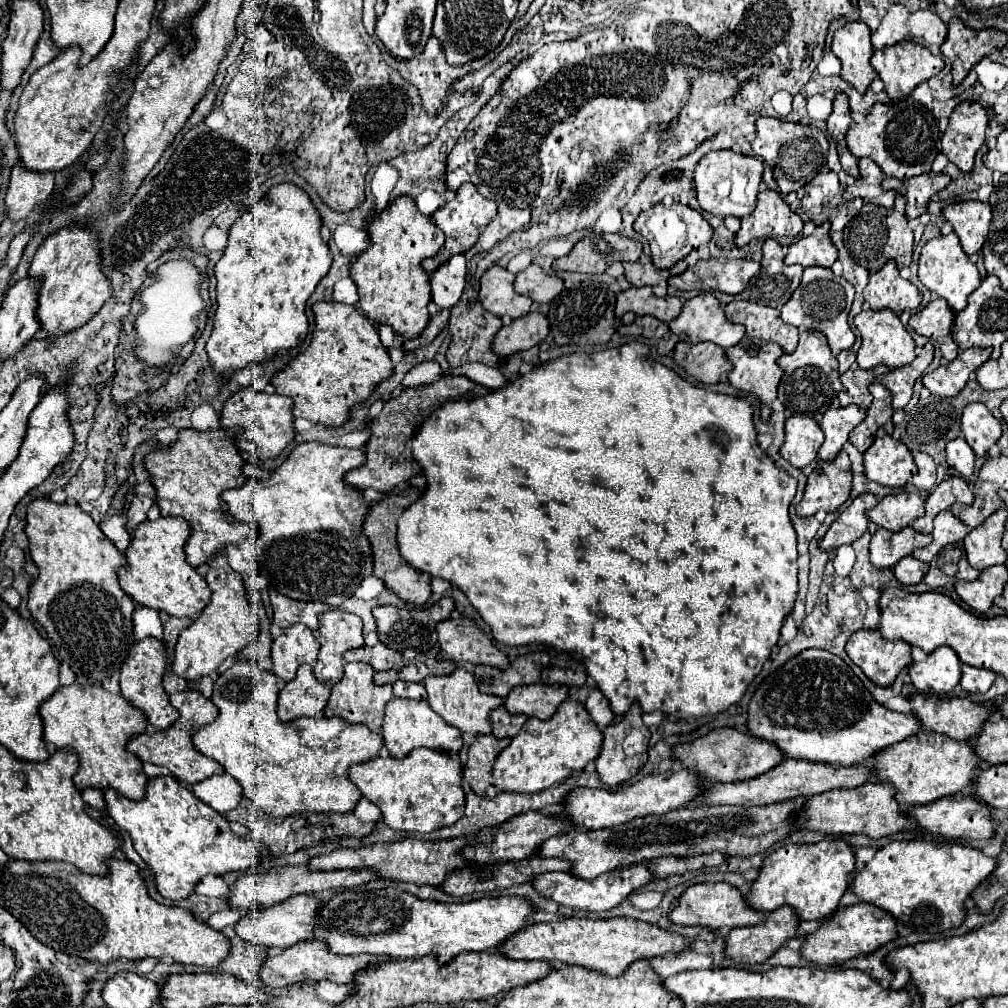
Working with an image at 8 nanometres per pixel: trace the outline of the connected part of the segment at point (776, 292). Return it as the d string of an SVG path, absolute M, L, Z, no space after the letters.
M771 238L765 240L761 270L757 272L757 276L753 276L753 280L747 286L751 302L759 302L779 310L791 298L791 294L799 286L803 268L787 266L783 258L785 256L781 252L779 242Z

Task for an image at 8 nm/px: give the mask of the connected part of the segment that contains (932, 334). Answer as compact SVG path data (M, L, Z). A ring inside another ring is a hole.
M937 298L937 300L929 302L923 310L913 314L909 318L909 326L917 334L931 338L941 348L943 358L947 358L949 362L957 358L959 348L957 348L957 344L951 338L953 312L951 312L949 304L943 298Z

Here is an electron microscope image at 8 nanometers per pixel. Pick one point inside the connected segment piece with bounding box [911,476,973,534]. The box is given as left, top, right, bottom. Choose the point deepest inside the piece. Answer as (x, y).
(954, 489)

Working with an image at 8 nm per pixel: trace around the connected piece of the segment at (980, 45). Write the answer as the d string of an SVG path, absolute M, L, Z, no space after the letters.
M951 18L947 40L941 46L941 54L953 64L953 84L957 86L969 70L983 58L1007 44L1007 36L1001 30L971 30L959 18Z

